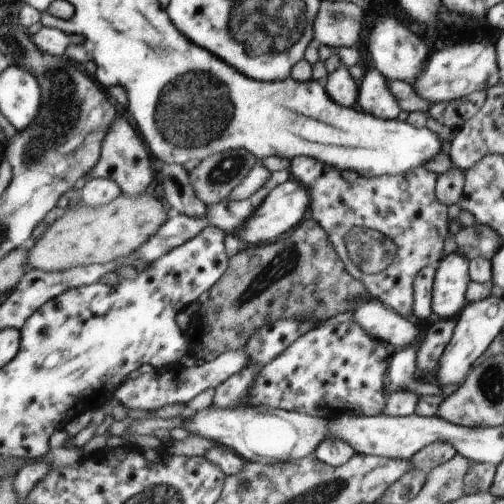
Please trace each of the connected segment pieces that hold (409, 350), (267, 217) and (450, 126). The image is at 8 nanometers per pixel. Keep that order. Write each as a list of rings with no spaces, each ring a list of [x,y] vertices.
[[[419,339],[416,344],[408,344],[406,348],[395,352],[389,359],[389,367],[387,374],[386,395],[398,390],[410,390],[418,396],[424,394],[436,395],[440,394],[440,388],[437,385],[420,382],[416,378],[416,356],[417,350],[420,346]]]
[[[287,180],[270,191],[270,194],[264,198],[264,202],[246,220],[242,230],[234,232],[234,236],[239,238],[242,245],[245,246],[263,245],[264,243],[275,241],[298,226],[308,215],[309,205],[310,192],[308,192],[308,188],[304,188],[298,181]]]
[[[486,90],[476,91],[465,98],[450,100],[450,102],[438,102],[433,104],[428,110],[428,114],[444,126],[445,131],[453,134],[459,130],[463,124],[476,113],[486,100]]]

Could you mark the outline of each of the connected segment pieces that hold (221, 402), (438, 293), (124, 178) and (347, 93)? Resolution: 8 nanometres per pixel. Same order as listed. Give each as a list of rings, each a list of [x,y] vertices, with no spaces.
[[[247,366],[235,372],[215,388],[213,404],[224,409],[234,407],[234,404],[240,404],[242,400],[246,400],[246,390],[249,390],[250,384],[254,382],[254,376],[258,372],[259,368],[256,366]]]
[[[457,251],[441,258],[436,265],[432,286],[433,319],[457,318],[466,306],[466,288],[470,284],[469,259]]]
[[[122,116],[116,124],[112,124],[112,130],[106,132],[104,140],[101,144],[101,155],[98,159],[98,164],[94,166],[94,170],[77,182],[75,188],[82,188],[84,183],[90,178],[112,178],[118,182],[121,194],[130,194],[130,196],[140,196],[146,192],[146,188],[150,186],[152,178],[156,175],[156,162],[152,159],[151,154],[146,152],[143,139],[138,138],[139,133],[134,130],[134,125],[130,120],[126,122]]]
[[[341,65],[325,78],[325,91],[340,106],[354,106],[358,100],[358,84],[347,66]]]

